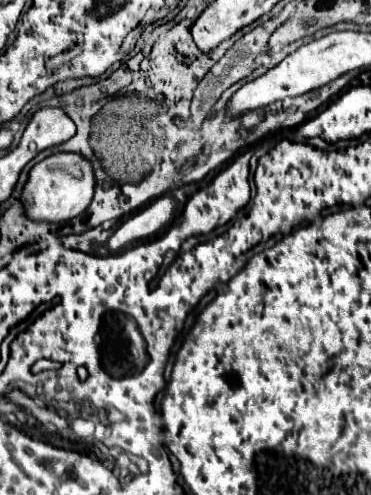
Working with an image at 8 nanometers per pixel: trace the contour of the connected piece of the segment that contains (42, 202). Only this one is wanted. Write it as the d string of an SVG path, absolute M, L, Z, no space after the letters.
M58 153L50 155L44 161L36 163L28 175L28 181L22 189L20 201L24 201L24 211L32 221L46 221L46 223L62 223L78 217L86 211L94 195L94 171L92 163L74 153Z

